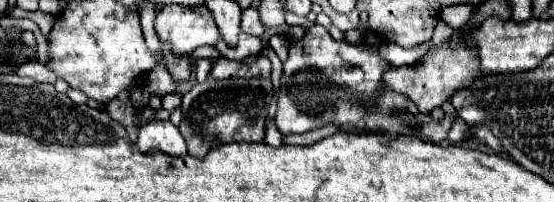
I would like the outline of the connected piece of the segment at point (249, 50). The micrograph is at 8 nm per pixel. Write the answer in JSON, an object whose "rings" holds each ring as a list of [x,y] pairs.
{"rings":[[[240,34],[240,40],[238,40],[238,48],[230,48],[224,38],[218,40],[216,44],[218,52],[224,56],[224,58],[230,58],[230,60],[246,60],[258,52],[262,52],[262,40],[256,38],[256,36],[248,36],[248,34]]]}

